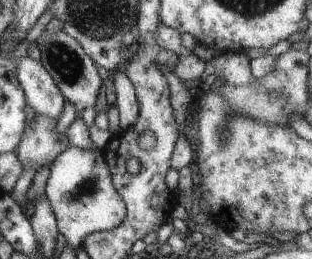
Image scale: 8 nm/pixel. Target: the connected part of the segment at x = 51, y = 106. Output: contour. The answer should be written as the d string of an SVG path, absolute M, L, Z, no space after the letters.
M32 57L18 60L18 82L29 105L38 115L60 118L66 99L54 83L50 73Z

